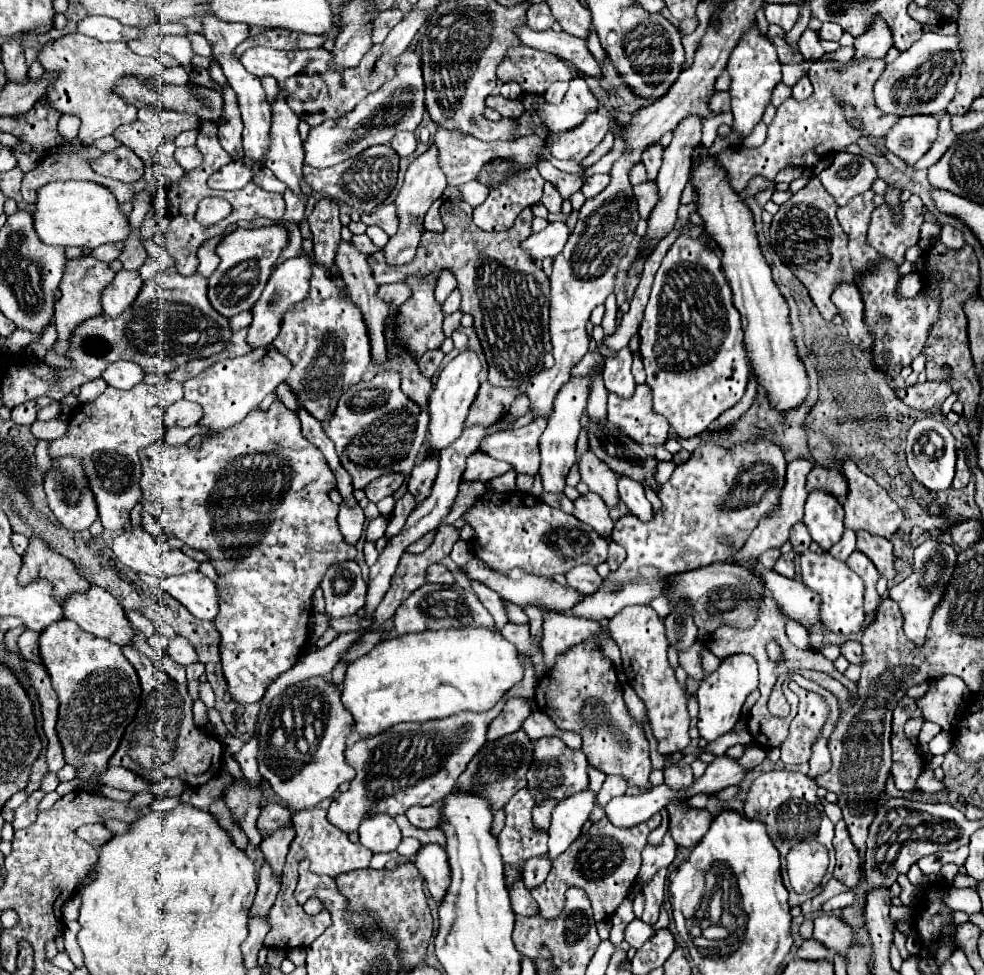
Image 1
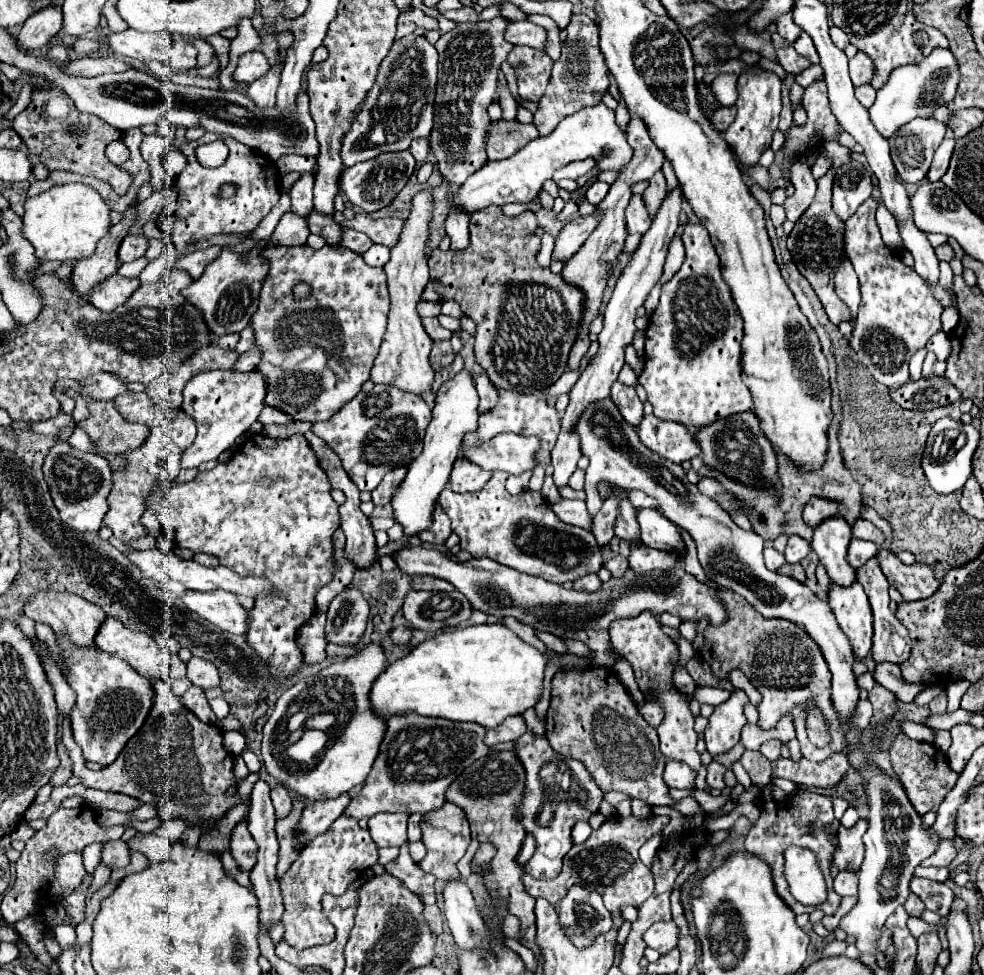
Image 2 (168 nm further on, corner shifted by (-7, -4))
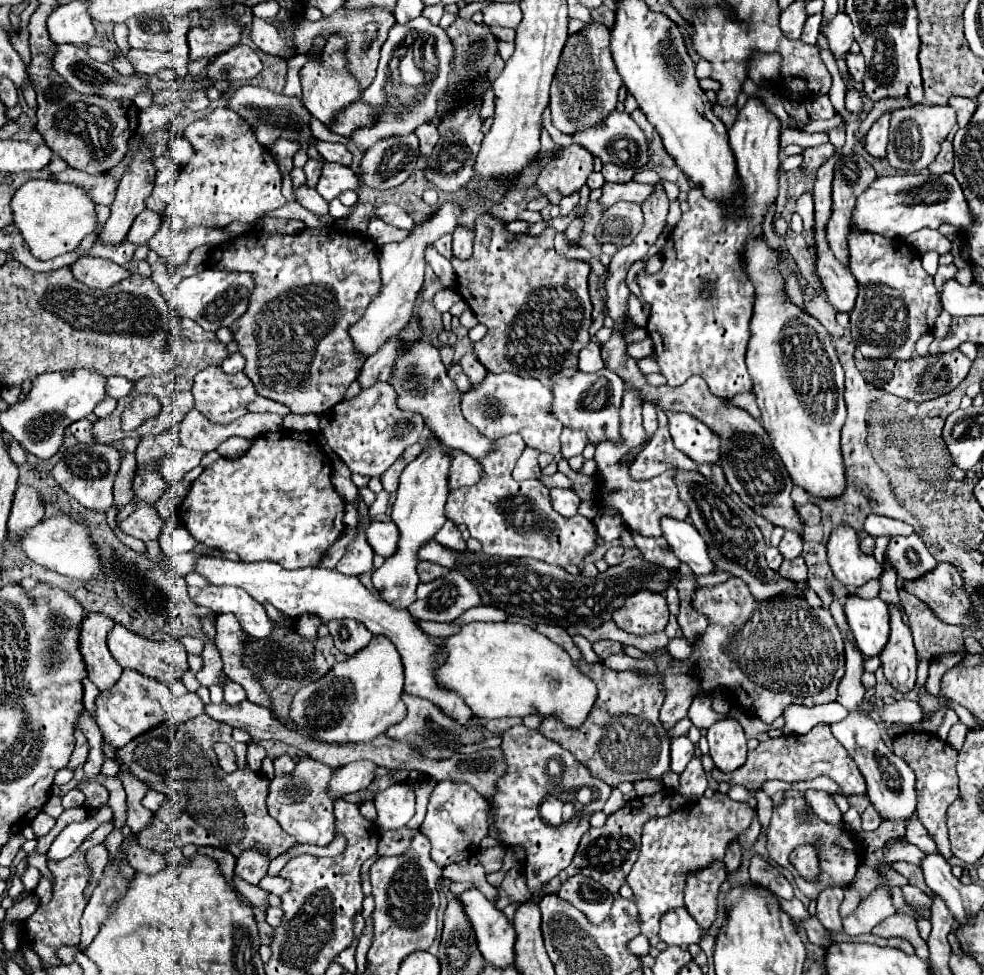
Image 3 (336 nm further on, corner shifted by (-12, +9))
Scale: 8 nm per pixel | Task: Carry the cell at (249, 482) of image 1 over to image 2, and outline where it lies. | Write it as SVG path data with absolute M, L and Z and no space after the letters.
M258 434L250 436L226 464L198 472L196 480L190 484L160 486L152 492L152 498L148 498L148 506L164 496L168 498L168 504L160 508L158 518L162 526L174 534L176 546L188 548L194 554L212 554L220 560L220 564L240 576L264 576L276 586L278 592L288 594L288 598L280 598L278 594L272 598L258 598L256 606L250 610L250 630L246 634L252 650L256 650L256 654L268 664L270 674L280 680L294 676L302 664L302 654L296 646L296 632L314 614L314 598L318 590L332 580L332 534L340 526L340 514L330 490L328 476L320 466L316 466L312 448L302 434L294 434L286 440L274 440Z

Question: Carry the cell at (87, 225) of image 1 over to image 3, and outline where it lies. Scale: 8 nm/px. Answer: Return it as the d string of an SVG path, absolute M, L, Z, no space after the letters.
M31 179L19 187L11 199L13 223L27 241L33 257L51 259L77 249L77 245L91 233L97 231L95 201L87 189L73 183L59 183L53 179Z

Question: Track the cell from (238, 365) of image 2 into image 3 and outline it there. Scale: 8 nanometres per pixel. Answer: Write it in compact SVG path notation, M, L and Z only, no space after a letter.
M233 353L221 363L221 369L225 373L239 373L243 371L243 365L245 365L245 357L241 357L241 353Z

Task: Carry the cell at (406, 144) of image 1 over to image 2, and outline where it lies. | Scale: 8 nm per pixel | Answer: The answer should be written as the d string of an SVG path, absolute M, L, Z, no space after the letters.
M416 138L412 142L412 146L410 146L410 152L414 154L414 158L416 158L418 164L422 164L428 158L428 150L430 150L430 146L428 146L426 138Z

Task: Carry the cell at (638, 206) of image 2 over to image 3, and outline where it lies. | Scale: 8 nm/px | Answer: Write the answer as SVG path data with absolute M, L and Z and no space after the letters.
M617 203L603 211L601 223L595 229L595 237L601 243L617 243L629 245L643 227L643 213L641 205L633 203Z

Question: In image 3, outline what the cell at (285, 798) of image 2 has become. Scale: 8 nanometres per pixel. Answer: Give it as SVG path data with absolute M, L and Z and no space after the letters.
M283 755L275 759L275 777L289 777L295 769L295 763L291 761L291 757Z

